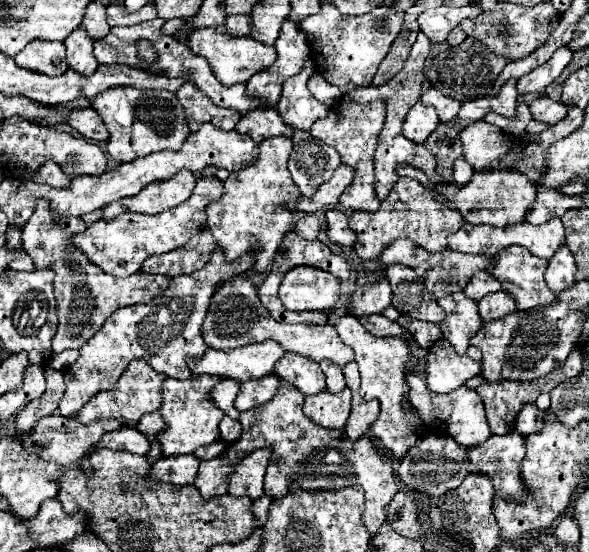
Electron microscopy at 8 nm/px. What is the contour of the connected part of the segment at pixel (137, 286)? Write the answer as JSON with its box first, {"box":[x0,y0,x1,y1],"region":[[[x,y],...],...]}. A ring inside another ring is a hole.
{"box":[22,200,172,354],"region":[[[40,200],[36,204],[36,210],[28,224],[22,228],[22,248],[32,256],[36,268],[50,268],[56,272],[54,278],[54,294],[58,302],[58,332],[52,340],[54,354],[64,352],[68,348],[82,348],[106,322],[106,318],[122,308],[122,306],[134,306],[134,304],[148,304],[154,296],[160,296],[172,282],[172,276],[160,276],[160,274],[144,274],[136,272],[124,280],[118,280],[110,274],[106,274],[102,268],[96,268],[84,252],[78,248],[72,248],[72,242],[68,242],[76,232],[82,232],[86,228],[86,222],[76,216],[70,218],[56,218],[52,216],[48,202]]]}

